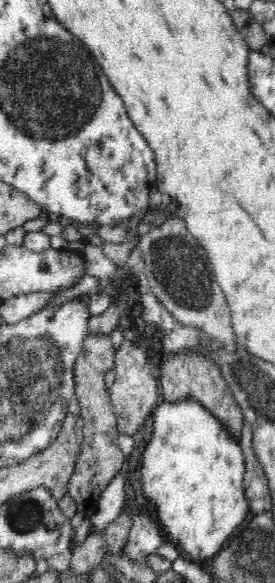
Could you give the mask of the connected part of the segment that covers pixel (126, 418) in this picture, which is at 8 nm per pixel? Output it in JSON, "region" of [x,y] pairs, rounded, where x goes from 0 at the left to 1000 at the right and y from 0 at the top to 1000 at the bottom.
{"region":[[[473,576],[462,578],[418,605],[418,657],[393,667],[400,690],[425,714],[429,739],[440,744],[487,748],[502,736],[556,702],[556,695],[578,681],[578,664],[556,642],[549,642],[549,621],[524,599],[505,597],[480,587]]]}

